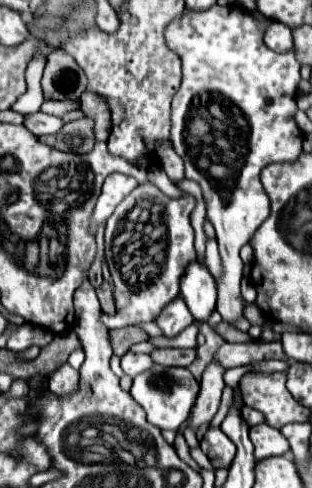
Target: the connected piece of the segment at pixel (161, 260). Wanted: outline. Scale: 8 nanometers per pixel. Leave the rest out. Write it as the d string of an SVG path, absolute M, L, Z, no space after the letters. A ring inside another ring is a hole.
M146 183L138 185L114 209L106 223L106 263L114 281L116 313L102 315L106 327L118 329L154 321L162 307L180 293L180 277L184 275L186 265L196 259L194 229L190 225L190 213L194 205L196 199L188 193L184 193L180 199L172 199L166 197L156 185ZM144 207L150 207L148 223L146 215L142 215ZM142 289L146 293L142 293Z

